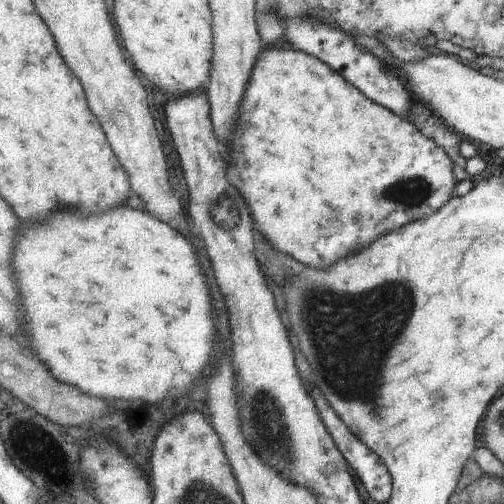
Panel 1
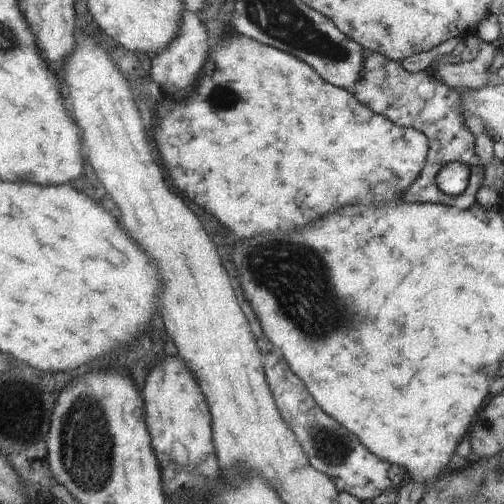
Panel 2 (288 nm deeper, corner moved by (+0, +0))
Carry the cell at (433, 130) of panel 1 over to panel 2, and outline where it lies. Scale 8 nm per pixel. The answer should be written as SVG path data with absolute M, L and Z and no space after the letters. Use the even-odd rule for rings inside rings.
M363 50L363 76L357 84L353 84L353 88L349 88L349 92L357 100L361 100L369 110L385 116L393 124L423 132L429 144L425 166L419 172L419 176L413 180L409 190L405 190L405 194L401 196L403 202L421 202L421 204L433 202L459 210L471 208L477 202L477 192L483 186L485 168L475 156L475 134L471 134L463 122L457 90L451 90L443 82L435 80L429 70L411 74L403 70L399 62L393 62L387 56L381 56L373 50ZM453 162L465 164L469 168L469 186L459 196L445 196L441 190L437 190L435 176L443 164L453 164Z

